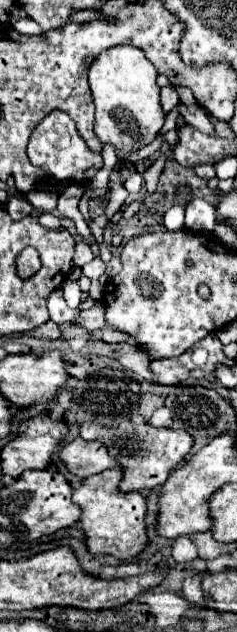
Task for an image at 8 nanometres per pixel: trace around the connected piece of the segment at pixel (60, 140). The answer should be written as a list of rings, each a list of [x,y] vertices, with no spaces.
[[[59,109],[51,111],[33,129],[31,139],[29,139],[29,147],[27,147],[27,155],[29,155],[29,159],[31,159],[33,165],[45,169],[55,179],[59,179],[59,181],[71,181],[71,183],[87,183],[87,181],[93,179],[93,175],[97,173],[97,169],[103,167],[101,155],[89,151],[89,147],[85,145],[85,141],[75,131],[75,121],[67,113],[63,113]]]

